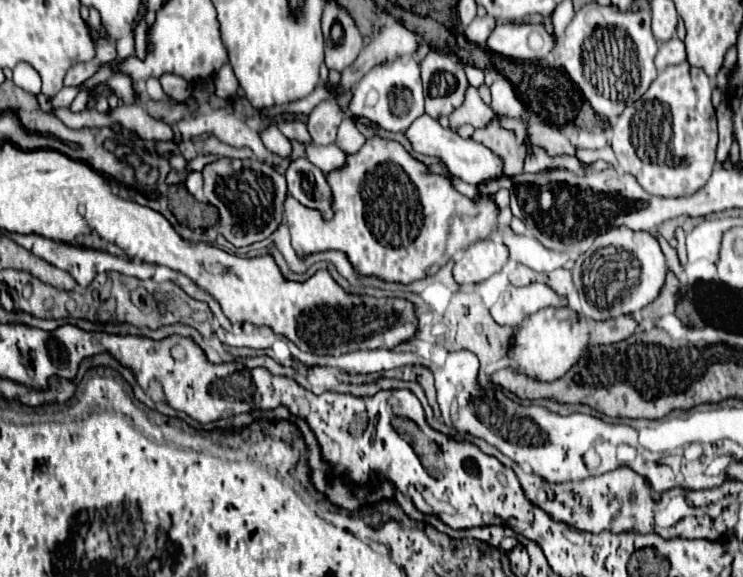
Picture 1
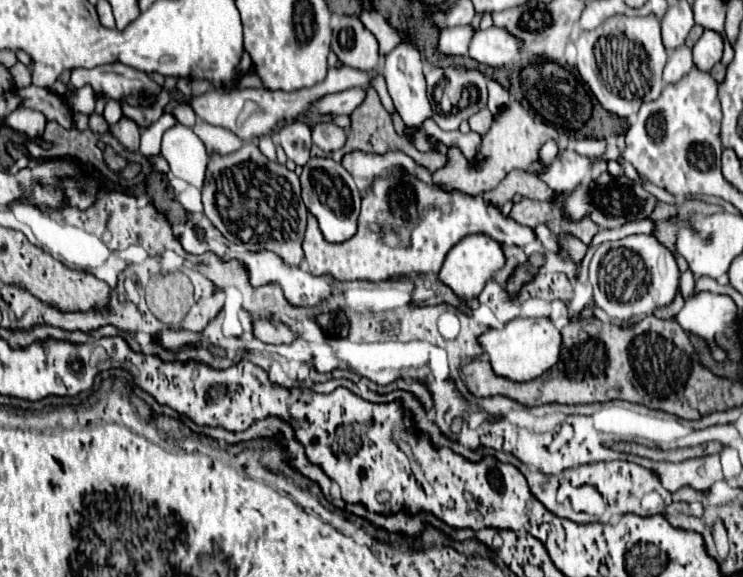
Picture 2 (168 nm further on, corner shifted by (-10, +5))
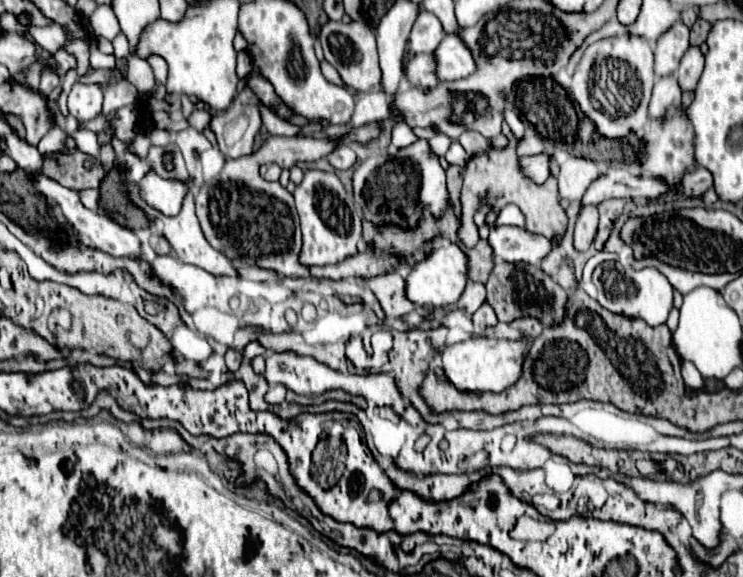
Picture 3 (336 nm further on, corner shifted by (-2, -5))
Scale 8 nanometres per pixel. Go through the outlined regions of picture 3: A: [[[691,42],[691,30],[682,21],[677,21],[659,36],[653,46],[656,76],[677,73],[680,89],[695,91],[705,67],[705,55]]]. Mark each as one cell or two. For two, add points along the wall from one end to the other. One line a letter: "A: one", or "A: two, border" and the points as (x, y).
A: two, border (692, 44), (679, 59), (676, 71)

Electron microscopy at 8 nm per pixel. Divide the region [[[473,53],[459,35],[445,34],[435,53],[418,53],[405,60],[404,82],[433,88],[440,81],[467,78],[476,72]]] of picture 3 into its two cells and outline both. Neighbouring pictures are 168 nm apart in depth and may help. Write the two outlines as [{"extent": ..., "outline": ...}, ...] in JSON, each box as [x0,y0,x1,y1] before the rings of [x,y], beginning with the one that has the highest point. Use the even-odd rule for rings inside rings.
[{"extent":[435,34,476,81],"outline":[[[445,34],[435,50],[435,58],[436,75],[441,81],[460,80],[476,72],[473,53],[459,35]]]},{"extent":[404,53,441,88],"outline":[[[418,53],[405,60],[404,82],[419,88],[433,88],[441,80],[436,75],[435,53]]]}]

